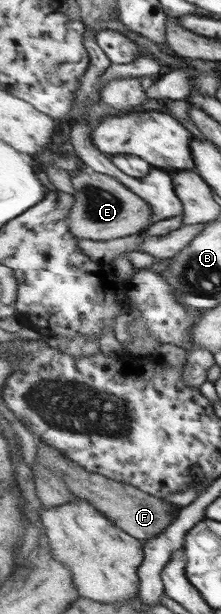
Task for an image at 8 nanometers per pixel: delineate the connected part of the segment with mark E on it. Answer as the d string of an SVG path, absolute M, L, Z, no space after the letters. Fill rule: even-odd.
M84 169L73 176L73 186L77 193L75 204L69 213L69 228L78 239L108 242L129 235L148 232L151 224L151 204L137 196L129 186L121 184L117 178L97 171Z

